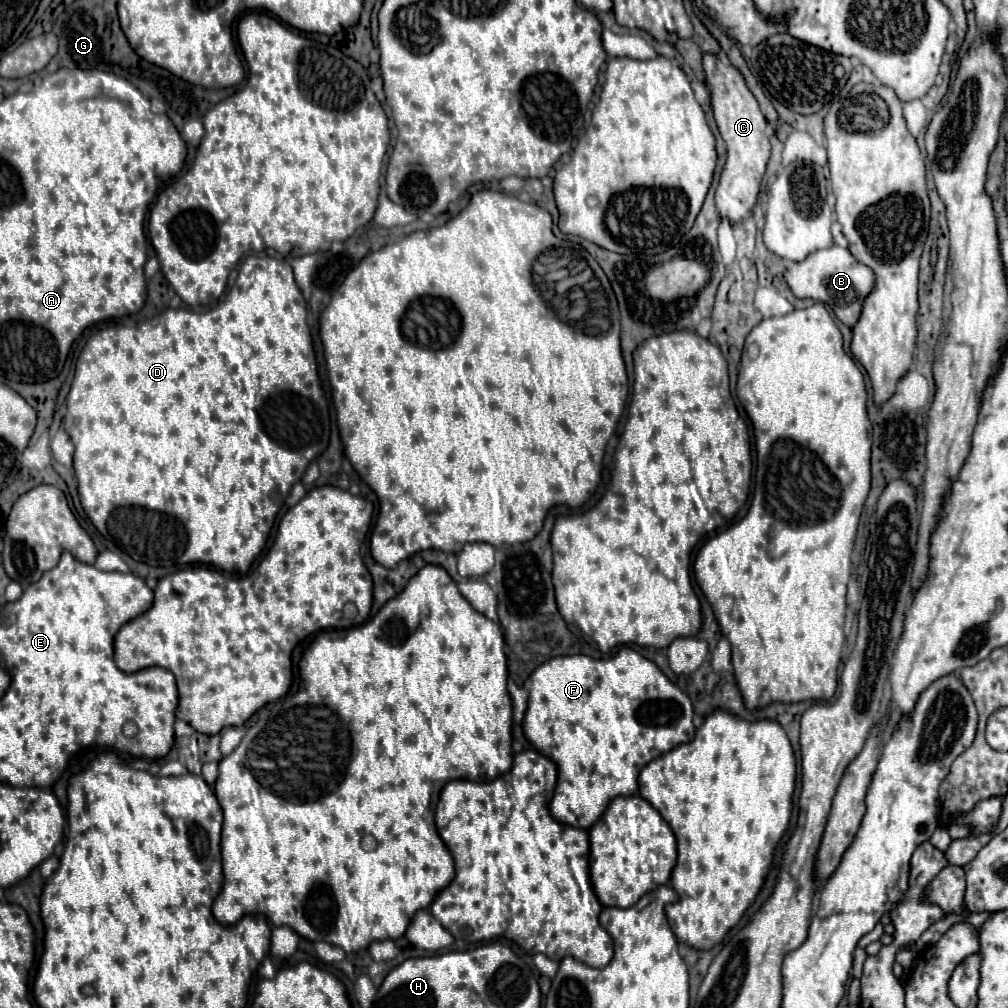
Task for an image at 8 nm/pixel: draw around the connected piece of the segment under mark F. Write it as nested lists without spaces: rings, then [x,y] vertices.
[[[620,648],[610,660],[592,660],[588,656],[556,656],[544,662],[524,682],[528,690],[528,710],[523,720],[523,731],[529,743],[552,758],[558,766],[558,784],[550,802],[550,814],[560,824],[588,830],[604,812],[604,804],[612,796],[632,796],[638,792],[638,774],[644,764],[662,756],[664,752],[692,742],[692,702],[674,686],[662,670],[642,658],[632,648]]]

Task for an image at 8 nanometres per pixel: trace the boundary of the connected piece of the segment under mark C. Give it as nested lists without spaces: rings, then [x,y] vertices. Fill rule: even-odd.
[[[706,54],[704,72],[706,72],[706,84],[710,88],[710,96],[712,96],[714,118],[716,118],[720,136],[724,138],[728,148],[728,158],[720,176],[720,184],[716,188],[716,210],[720,218],[728,220],[730,224],[740,224],[752,216],[754,206],[758,202],[760,184],[770,158],[770,142],[766,134],[768,122],[762,116],[756,98],[746,88],[742,74],[724,58],[724,54],[720,56]]]

